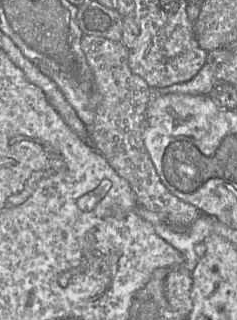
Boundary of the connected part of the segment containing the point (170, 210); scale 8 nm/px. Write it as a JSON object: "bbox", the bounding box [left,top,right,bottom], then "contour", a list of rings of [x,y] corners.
{"bbox":[81,35,201,230],"contour":[[[83,35],[81,47],[93,74],[95,120],[87,129],[90,145],[131,186],[138,206],[156,213],[168,226],[185,230],[200,216],[201,211],[173,195],[161,182],[146,150],[142,133],[145,112],[153,88],[129,67],[129,50],[123,42]]]}

